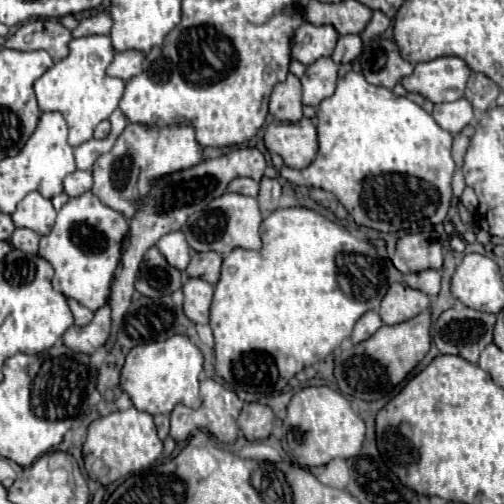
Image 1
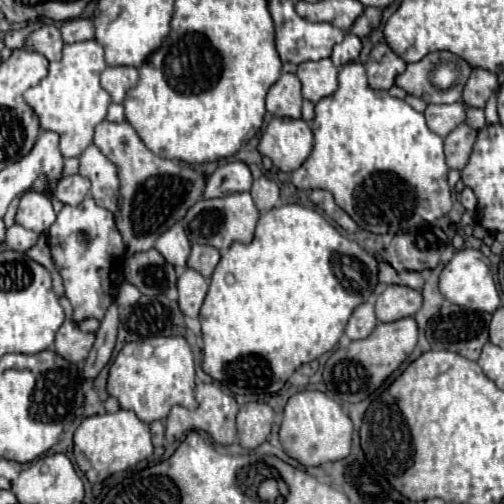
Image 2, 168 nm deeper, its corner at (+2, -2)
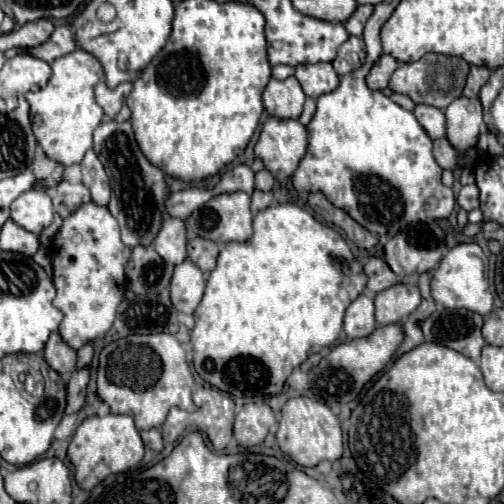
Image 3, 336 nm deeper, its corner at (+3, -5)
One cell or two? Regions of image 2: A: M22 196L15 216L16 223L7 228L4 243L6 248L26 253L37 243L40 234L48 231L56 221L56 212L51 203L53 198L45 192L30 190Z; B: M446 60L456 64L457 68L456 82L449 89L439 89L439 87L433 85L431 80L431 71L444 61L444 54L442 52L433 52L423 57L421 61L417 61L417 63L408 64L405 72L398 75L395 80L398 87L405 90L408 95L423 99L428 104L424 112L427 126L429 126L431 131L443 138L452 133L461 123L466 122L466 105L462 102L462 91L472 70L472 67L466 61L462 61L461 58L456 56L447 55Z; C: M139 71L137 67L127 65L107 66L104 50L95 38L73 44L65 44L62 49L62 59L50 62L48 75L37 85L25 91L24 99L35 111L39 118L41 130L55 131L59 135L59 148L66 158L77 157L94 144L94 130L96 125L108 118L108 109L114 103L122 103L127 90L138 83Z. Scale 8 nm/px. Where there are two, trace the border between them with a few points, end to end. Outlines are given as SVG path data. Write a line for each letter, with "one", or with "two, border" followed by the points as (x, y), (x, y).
A: two, border (16, 223), (28, 228), (39, 234)
B: two, border (461, 102), (444, 103), (428, 104)
C: two, border (107, 66), (100, 73), (99, 82), (112, 101)

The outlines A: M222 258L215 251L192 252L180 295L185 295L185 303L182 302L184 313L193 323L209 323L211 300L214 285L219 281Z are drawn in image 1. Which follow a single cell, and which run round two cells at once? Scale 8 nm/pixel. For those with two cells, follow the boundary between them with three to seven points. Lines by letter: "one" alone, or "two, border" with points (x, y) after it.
A: two, border (187, 278), (203, 278), (213, 286)

